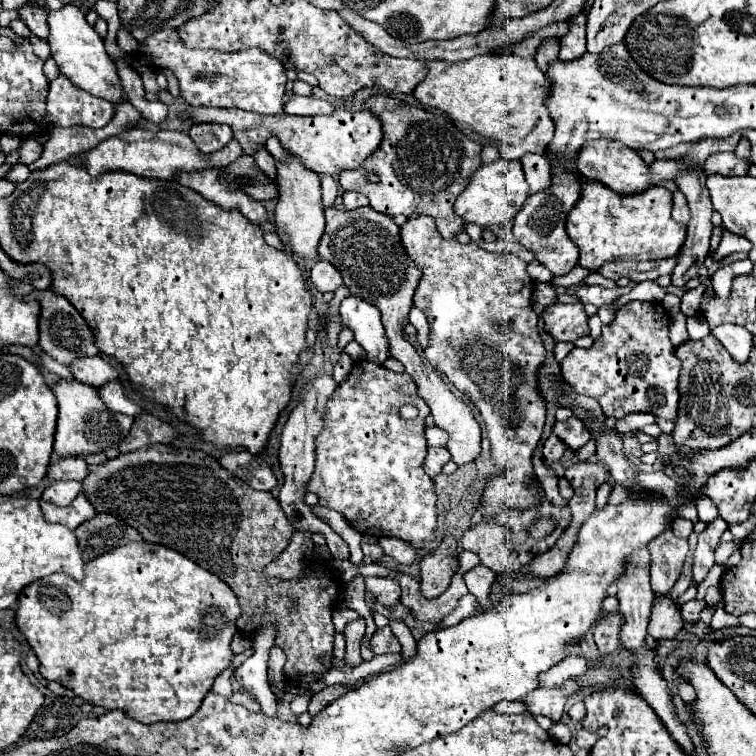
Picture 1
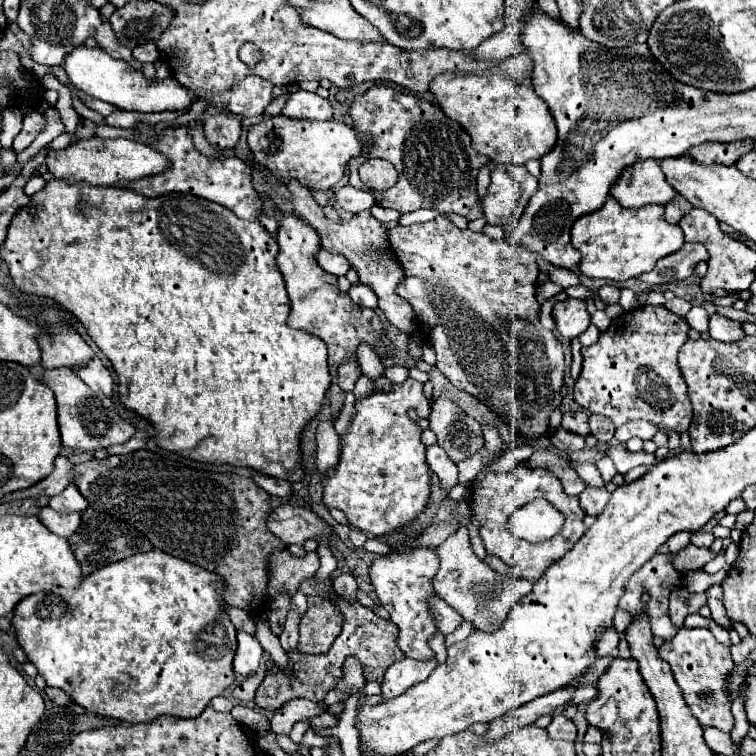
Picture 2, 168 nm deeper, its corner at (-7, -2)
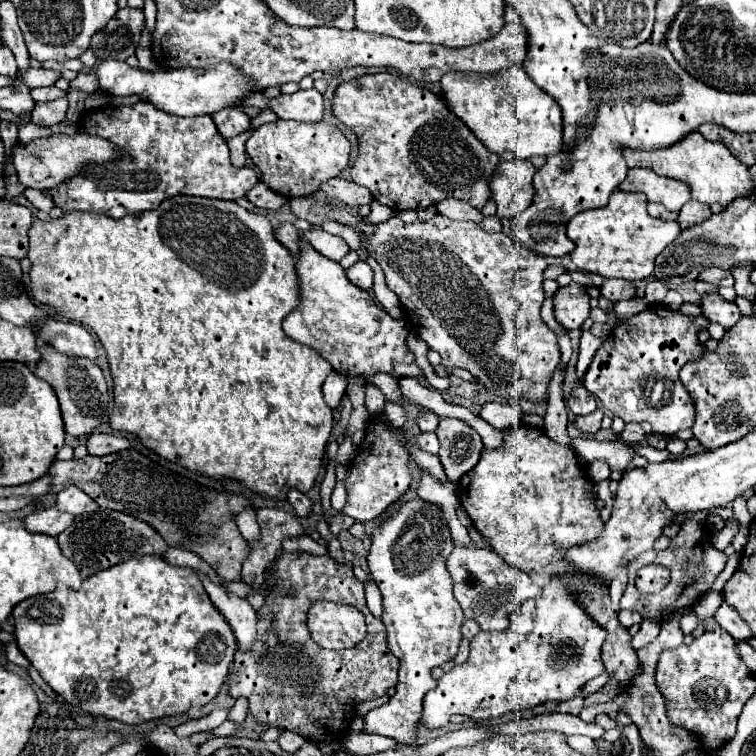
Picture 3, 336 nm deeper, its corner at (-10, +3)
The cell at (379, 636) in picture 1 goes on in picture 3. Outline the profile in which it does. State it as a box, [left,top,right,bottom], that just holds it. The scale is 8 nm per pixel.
[228,551,400,745]

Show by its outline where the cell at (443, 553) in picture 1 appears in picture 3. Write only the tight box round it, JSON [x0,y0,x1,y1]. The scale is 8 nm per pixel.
[446,545,538,631]

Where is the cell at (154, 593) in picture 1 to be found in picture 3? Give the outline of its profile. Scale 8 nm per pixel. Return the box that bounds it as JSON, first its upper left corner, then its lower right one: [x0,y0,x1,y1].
[12,555,238,725]

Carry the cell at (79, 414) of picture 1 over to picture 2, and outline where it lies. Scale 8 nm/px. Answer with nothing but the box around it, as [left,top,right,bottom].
[41,370,135,452]

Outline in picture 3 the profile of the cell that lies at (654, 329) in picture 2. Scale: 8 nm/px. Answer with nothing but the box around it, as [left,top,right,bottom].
[582,305,708,437]

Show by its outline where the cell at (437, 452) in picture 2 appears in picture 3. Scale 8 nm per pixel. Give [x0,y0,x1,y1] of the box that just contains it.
[418,433,440,455]

